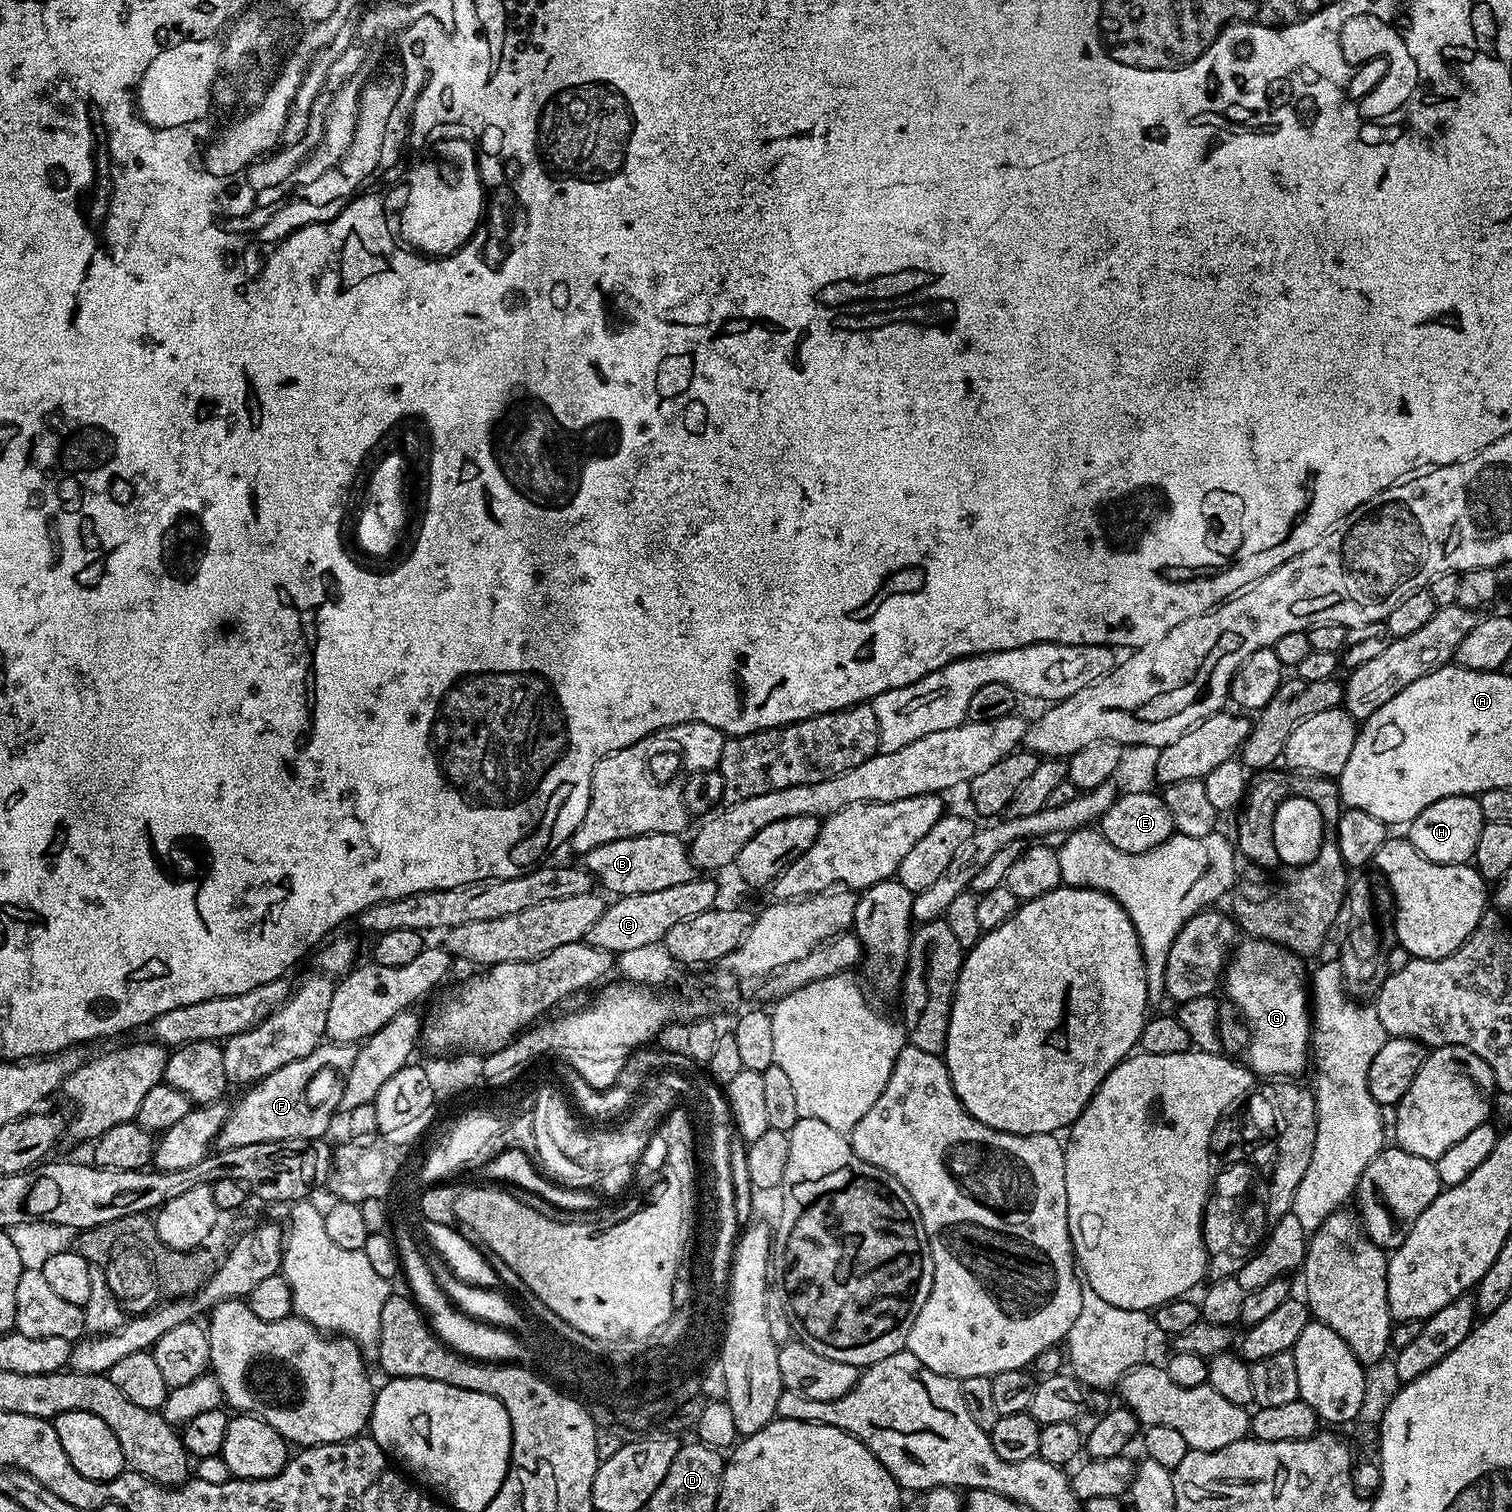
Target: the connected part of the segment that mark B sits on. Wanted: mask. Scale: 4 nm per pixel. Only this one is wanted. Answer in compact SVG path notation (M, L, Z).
M642 834L634 838L618 838L618 842L606 842L606 846L594 846L594 850L583 853L582 864L592 875L593 881L605 888L605 893L616 892L612 894L617 897L682 886L682 882L694 879L698 869L692 863L689 845L685 841L683 844L680 839L677 834Z

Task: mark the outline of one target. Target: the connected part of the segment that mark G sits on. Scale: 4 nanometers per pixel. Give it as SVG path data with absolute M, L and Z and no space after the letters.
M1244 938L1235 945L1222 977L1222 992L1244 1015L1248 1023L1248 1060L1246 1064L1257 1077L1296 1078L1310 1060L1310 992L1306 987L1306 972L1301 957L1273 940Z

